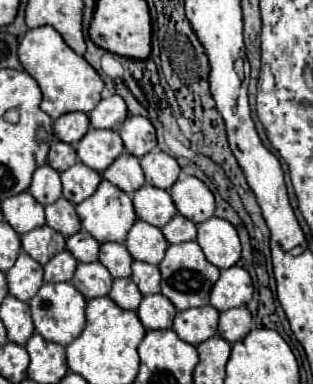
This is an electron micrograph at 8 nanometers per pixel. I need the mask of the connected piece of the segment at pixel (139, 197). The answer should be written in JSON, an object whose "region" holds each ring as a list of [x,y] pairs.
{"region":[[[143,185],[133,193],[133,207],[139,219],[159,229],[165,223],[169,223],[171,217],[177,213],[171,201],[171,195],[165,189],[159,189],[153,185]]]}

